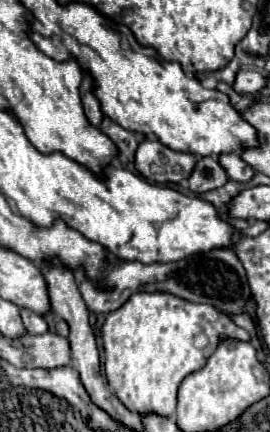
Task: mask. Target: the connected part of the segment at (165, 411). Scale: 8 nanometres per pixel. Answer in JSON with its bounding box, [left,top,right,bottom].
[103,292,251,416]

